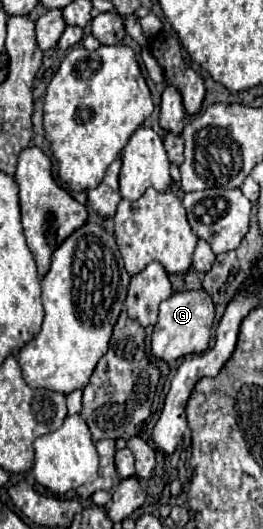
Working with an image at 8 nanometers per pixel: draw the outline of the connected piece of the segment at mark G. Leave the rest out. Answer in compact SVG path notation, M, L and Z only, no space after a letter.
M203 289L171 295L159 305L159 319L151 333L151 353L167 363L185 355L203 353L209 347L213 319L215 307L211 303L211 297Z

